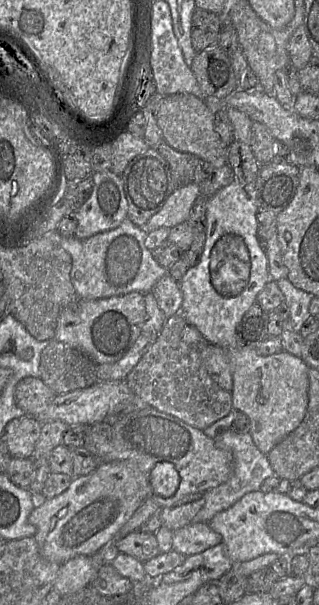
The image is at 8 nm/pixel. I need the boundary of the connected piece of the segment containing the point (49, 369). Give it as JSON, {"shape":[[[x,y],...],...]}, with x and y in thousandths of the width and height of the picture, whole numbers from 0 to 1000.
{"shape":[[[157,562],[125,590],[125,625],[176,651],[276,641],[307,631],[304,605],[282,590]]]}

